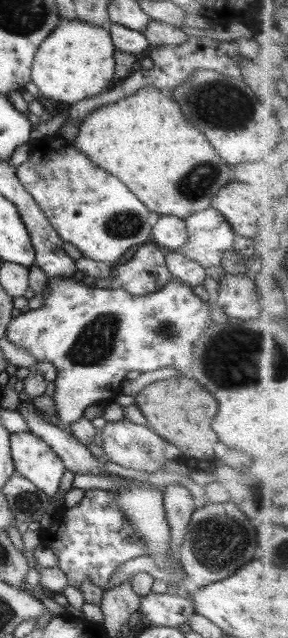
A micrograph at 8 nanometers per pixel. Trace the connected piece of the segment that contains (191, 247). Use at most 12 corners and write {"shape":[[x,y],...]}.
{"shape":[[212,206],[190,214],[178,253],[204,269],[242,246]]}

